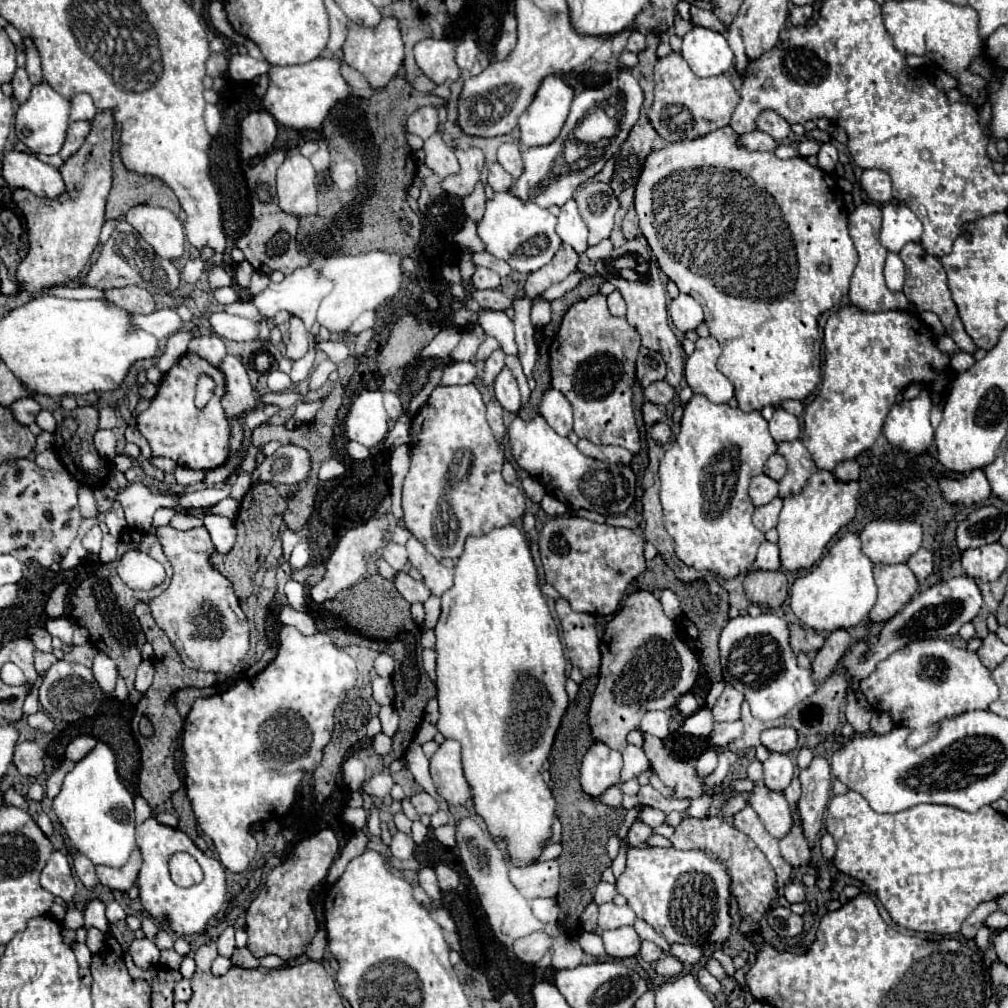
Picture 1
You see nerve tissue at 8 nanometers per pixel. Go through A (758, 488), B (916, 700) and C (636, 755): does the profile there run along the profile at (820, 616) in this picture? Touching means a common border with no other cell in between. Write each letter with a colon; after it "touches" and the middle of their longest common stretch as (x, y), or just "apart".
A: apart
B: apart
C: apart

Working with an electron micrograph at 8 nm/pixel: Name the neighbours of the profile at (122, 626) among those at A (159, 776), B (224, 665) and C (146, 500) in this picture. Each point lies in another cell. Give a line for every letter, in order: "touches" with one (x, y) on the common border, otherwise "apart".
A: touches (138, 619)
B: touches (167, 561)
C: touches (139, 530)

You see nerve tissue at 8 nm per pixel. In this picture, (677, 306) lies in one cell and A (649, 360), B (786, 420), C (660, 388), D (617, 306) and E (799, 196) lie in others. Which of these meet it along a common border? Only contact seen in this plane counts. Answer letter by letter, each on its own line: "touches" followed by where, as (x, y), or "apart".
A: apart
B: apart
C: apart
D: apart
E: touches (695, 301)

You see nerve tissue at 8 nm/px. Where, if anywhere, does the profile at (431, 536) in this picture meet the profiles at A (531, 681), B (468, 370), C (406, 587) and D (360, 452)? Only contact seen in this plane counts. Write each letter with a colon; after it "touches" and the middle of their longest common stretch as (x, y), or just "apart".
A: touches (482, 535)
B: touches (457, 384)
C: apart
D: apart

